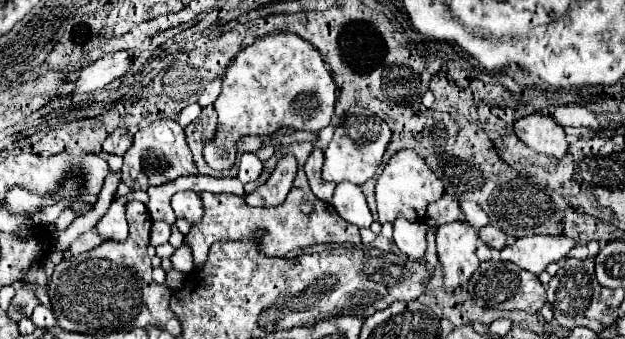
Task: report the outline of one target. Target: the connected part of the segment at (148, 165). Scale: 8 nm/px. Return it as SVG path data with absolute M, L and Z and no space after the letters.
M167 118L153 122L145 130L139 130L135 134L133 146L127 150L127 154L123 158L125 158L125 164L121 168L123 178L117 188L119 196L125 196L133 190L147 190L149 186L159 186L159 184L179 178L179 176L197 174L197 166L193 164L193 156L185 142L183 128L175 120L167 120Z

